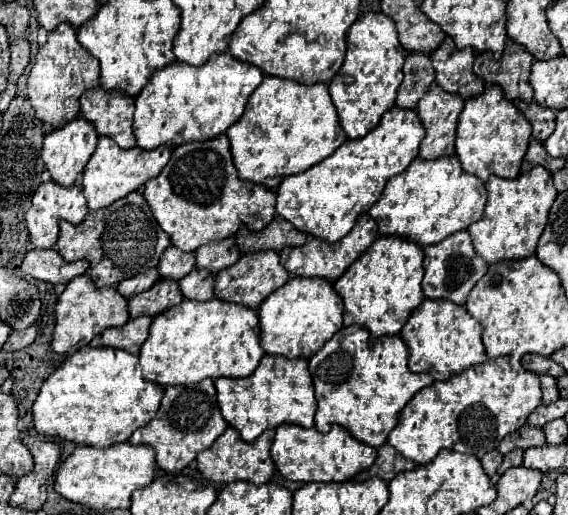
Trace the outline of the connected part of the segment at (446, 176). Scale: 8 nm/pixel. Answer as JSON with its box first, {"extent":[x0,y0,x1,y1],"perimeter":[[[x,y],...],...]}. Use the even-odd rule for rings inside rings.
{"extent":[370,156,484,246],"perimeter":[[[442,156],[436,160],[416,158],[406,172],[386,182],[382,196],[370,208],[370,216],[376,220],[380,234],[406,236],[422,246],[428,246],[480,220],[484,204],[484,182],[478,176],[466,174],[456,156]]]}

